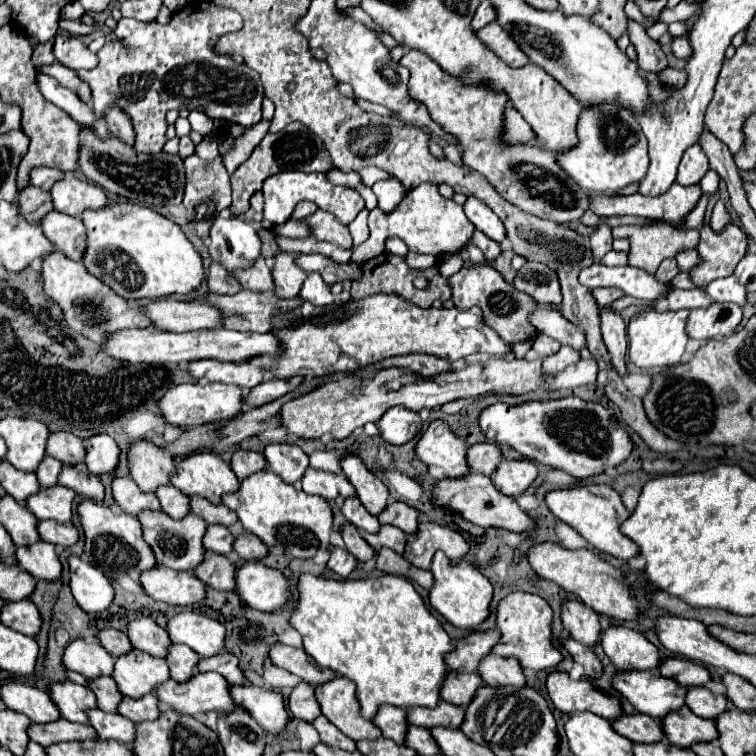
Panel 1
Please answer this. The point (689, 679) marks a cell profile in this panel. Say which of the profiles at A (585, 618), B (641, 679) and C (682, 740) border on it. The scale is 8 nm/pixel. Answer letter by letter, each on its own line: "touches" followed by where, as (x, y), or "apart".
A: apart
B: touches (671, 679)
C: apart

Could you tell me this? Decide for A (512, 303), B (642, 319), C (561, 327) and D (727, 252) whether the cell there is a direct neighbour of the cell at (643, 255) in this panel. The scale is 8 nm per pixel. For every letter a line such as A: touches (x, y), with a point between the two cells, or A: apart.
A: apart
B: apart
C: apart
D: touches (698, 231)

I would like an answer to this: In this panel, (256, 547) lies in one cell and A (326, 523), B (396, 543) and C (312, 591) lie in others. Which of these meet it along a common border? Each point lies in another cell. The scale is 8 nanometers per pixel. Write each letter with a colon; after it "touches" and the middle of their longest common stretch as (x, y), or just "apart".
A: touches (257, 536)
B: apart
C: apart

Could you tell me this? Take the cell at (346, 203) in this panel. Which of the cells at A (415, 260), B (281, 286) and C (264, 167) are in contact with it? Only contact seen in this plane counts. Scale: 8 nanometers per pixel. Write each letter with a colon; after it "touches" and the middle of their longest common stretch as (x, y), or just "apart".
A: apart
B: apart
C: touches (291, 170)

